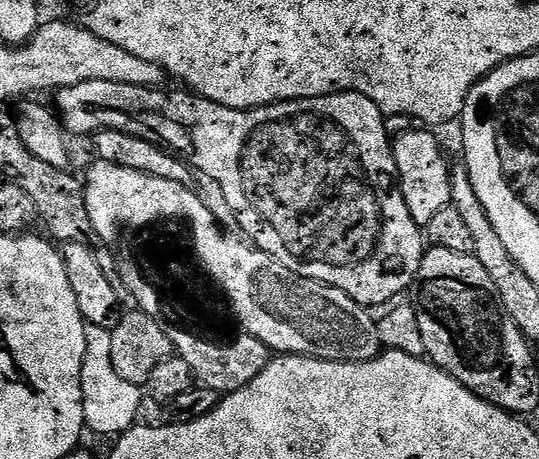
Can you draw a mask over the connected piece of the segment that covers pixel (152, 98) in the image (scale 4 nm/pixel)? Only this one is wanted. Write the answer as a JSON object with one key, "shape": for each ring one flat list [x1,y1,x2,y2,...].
{"shape":[[87,81,80,83,78,87,60,88,55,95,57,98,55,107,63,120,64,130,70,136,92,137,99,131,126,131,137,135,140,139,149,139,155,144,164,145,170,152,180,153,185,157,193,155,192,166,196,170,198,167,204,178,215,180,219,189,223,189,223,197,227,197,227,205,231,205,231,209,237,214,238,228,242,232,245,230,244,234,256,246,278,259,283,265,287,265,287,269,303,277,318,279,321,283,343,289,343,293,347,293,363,308,384,308,385,303,391,301,391,297,405,295,408,287,413,282,413,286,418,282,421,262,427,250,427,239,423,234,422,224,417,223,415,217,411,217,411,209,407,209,407,201,401,192,401,184,397,177,397,161,393,156,393,143,391,136,385,131,386,114,379,105,375,105,375,101,371,101,371,97,360,95,357,91,340,91,334,95,310,99,289,99,286,103,272,103,266,107,253,107,249,111,240,111,231,109,227,105,219,105,215,101,204,99,201,95,190,93,185,89,173,92,165,90,127,85,119,81]]}

